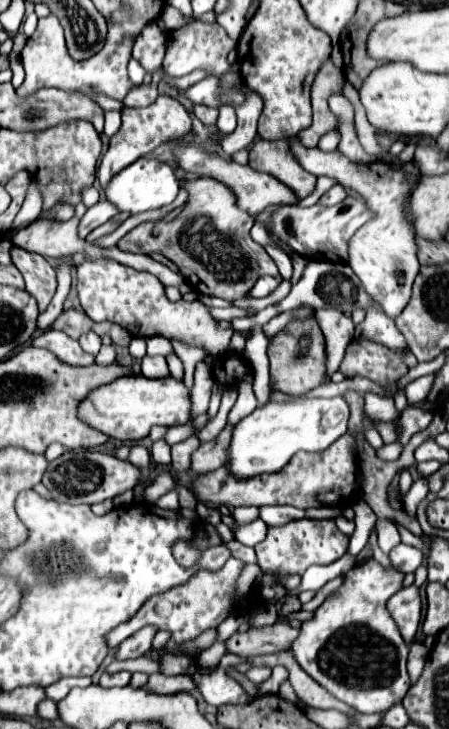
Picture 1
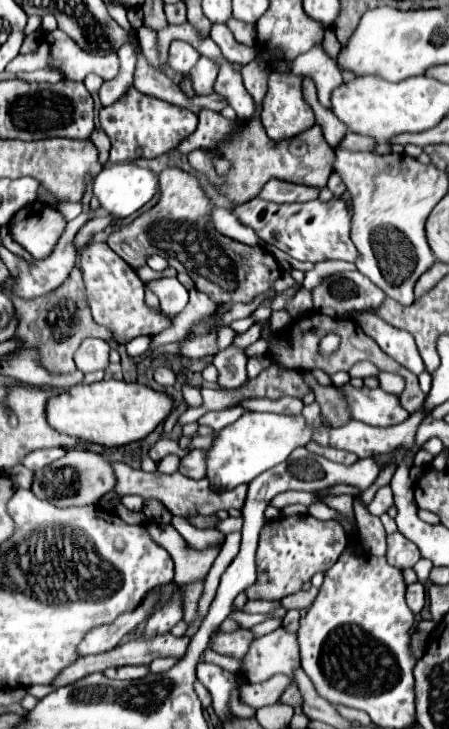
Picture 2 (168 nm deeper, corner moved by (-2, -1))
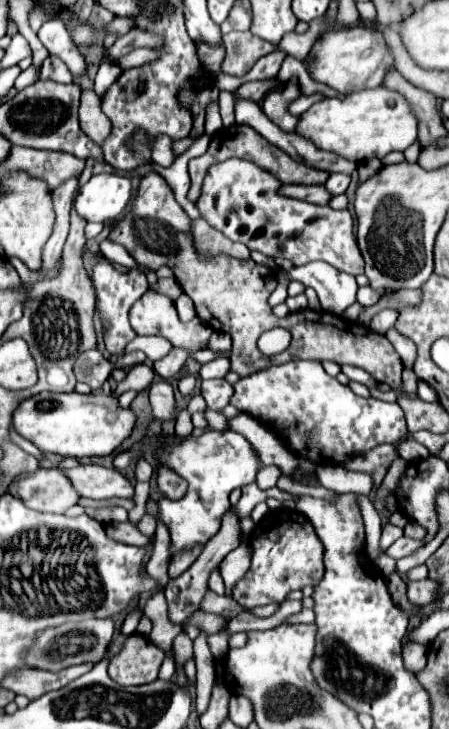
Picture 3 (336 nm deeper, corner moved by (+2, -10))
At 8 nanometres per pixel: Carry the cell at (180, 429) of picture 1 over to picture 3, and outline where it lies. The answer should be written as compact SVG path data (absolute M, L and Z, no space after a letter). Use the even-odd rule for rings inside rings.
M240 413L236 419L228 423L230 423L230 429L234 429L236 433L248 439L248 443L258 453L258 459L264 465L276 465L282 471L282 475L290 475L300 465L298 457L292 451L288 451L282 445L282 441L270 429L266 429L258 419L246 413Z

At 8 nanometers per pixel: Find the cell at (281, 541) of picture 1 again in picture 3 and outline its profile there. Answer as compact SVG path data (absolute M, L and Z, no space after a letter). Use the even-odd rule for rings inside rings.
M282 507L274 513L270 511L256 525L248 543L252 547L252 565L248 573L232 587L232 599L244 609L282 603L290 591L316 585L324 577L320 539L316 539L312 523L308 523L308 519L296 509Z

